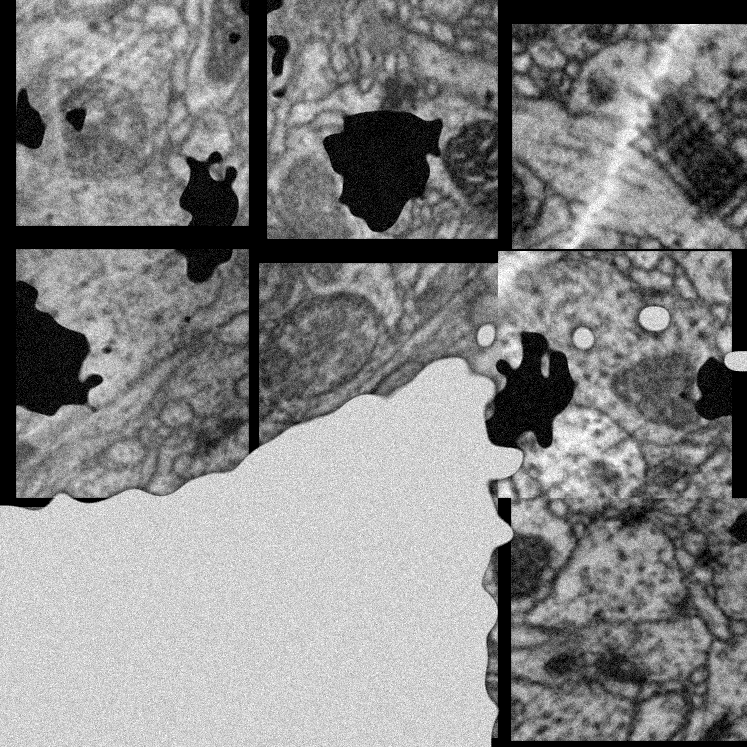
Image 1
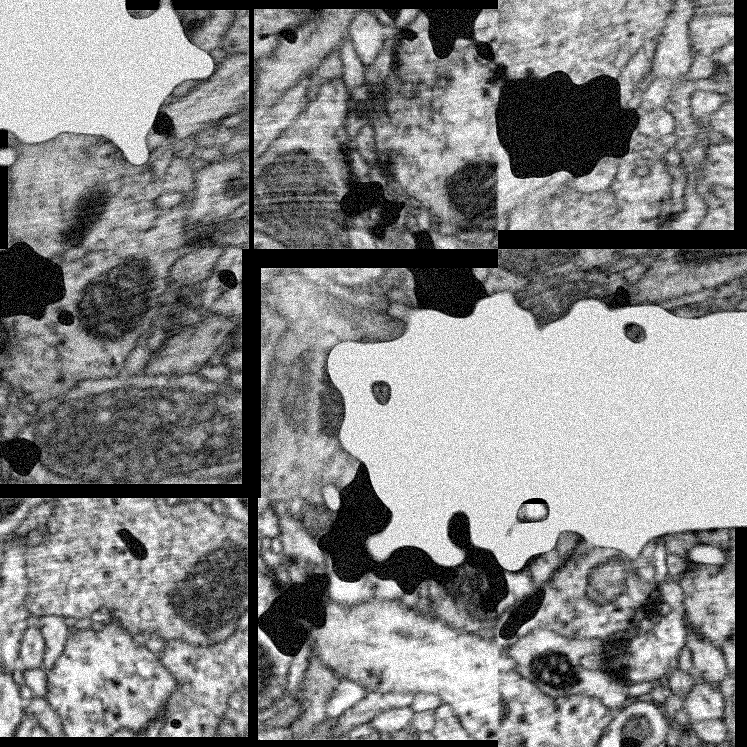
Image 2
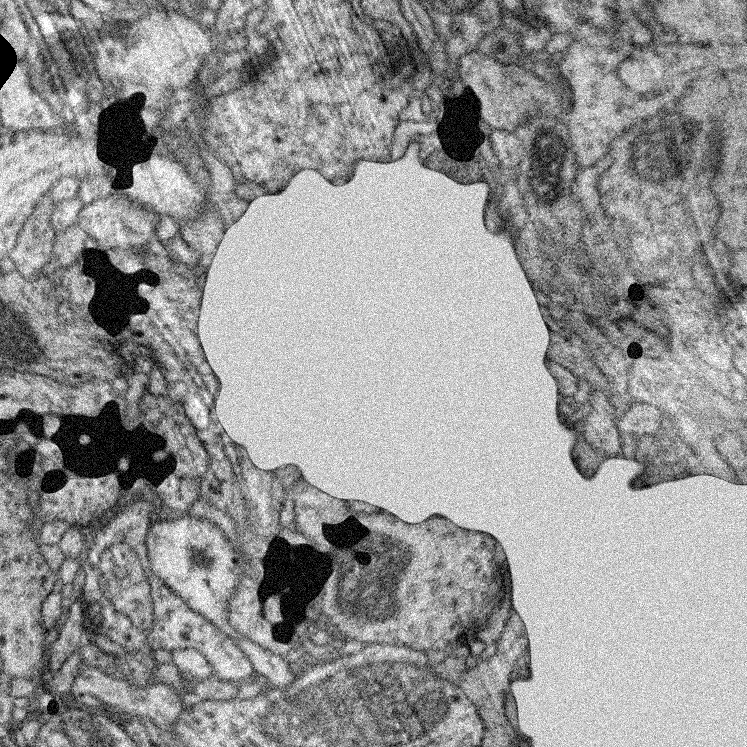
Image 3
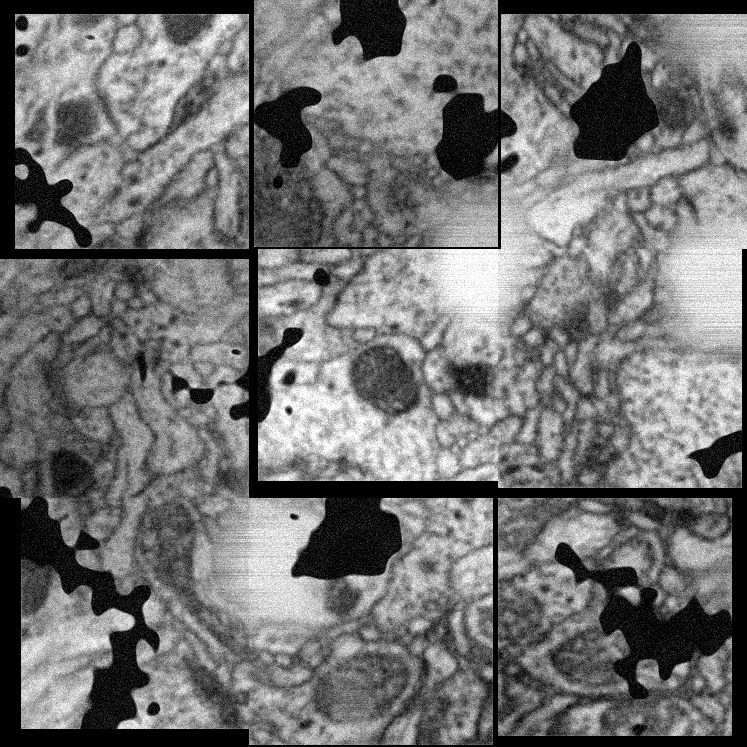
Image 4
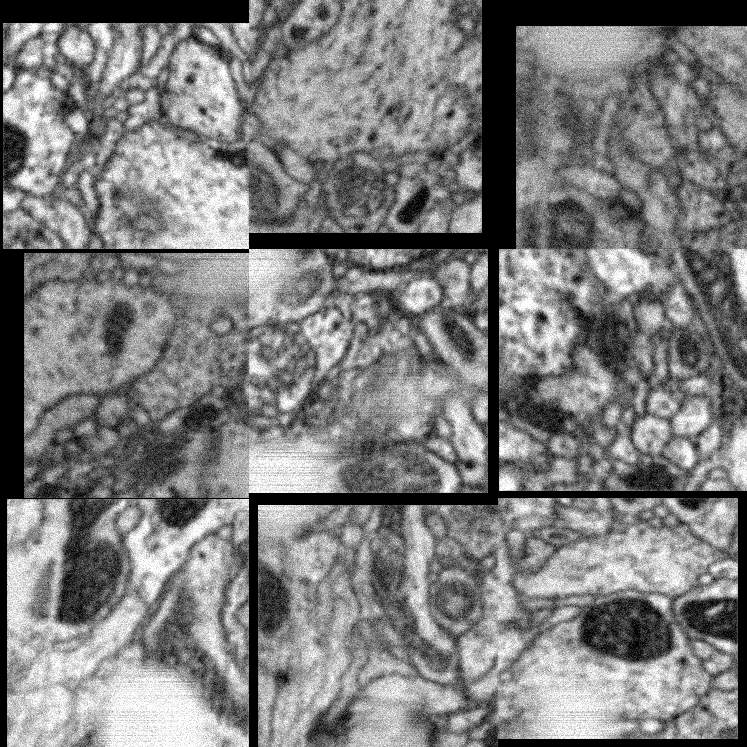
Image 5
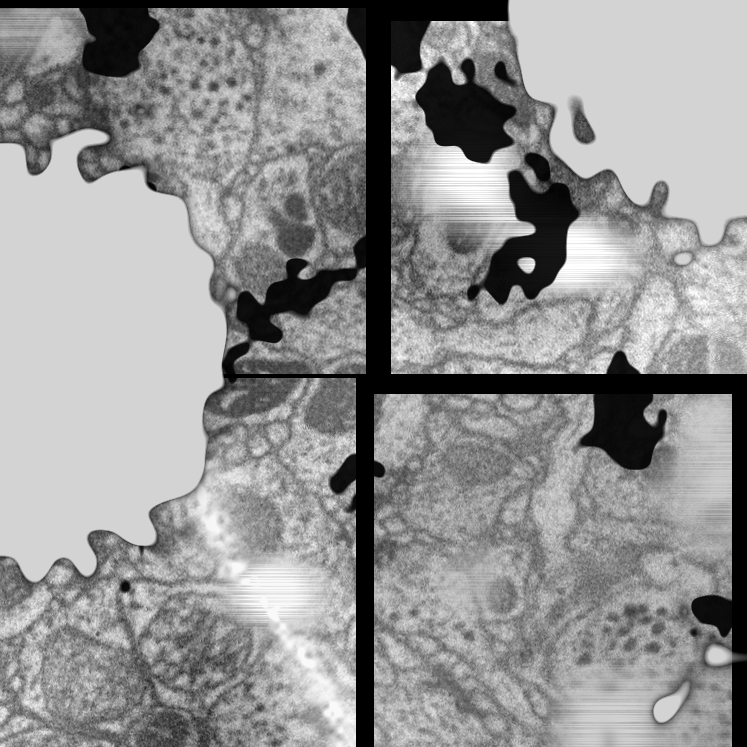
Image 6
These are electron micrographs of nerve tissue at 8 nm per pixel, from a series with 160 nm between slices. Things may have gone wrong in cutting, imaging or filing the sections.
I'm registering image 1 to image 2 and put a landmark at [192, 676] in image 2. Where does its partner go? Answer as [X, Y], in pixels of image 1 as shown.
[660, 455]

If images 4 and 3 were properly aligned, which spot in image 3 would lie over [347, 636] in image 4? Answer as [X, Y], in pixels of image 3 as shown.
[391, 651]

